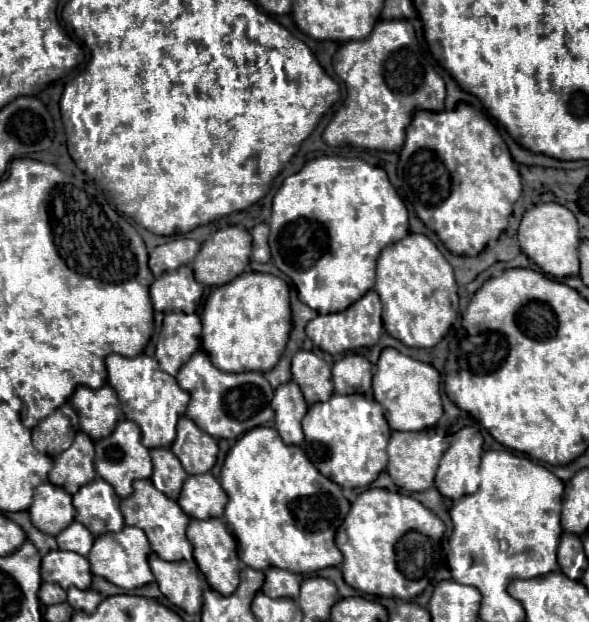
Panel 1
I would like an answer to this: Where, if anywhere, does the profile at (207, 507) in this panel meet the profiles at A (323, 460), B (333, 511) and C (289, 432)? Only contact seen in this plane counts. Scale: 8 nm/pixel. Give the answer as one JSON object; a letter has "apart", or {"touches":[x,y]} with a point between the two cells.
{"A":"apart","B":{"touches":[226,495]},"C":"apart"}

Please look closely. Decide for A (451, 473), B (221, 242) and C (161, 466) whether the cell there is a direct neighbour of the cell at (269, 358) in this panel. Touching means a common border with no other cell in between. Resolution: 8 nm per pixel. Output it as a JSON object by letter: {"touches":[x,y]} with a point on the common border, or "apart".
{"A":"apart","B":{"touches":[230,280]},"C":"apart"}

